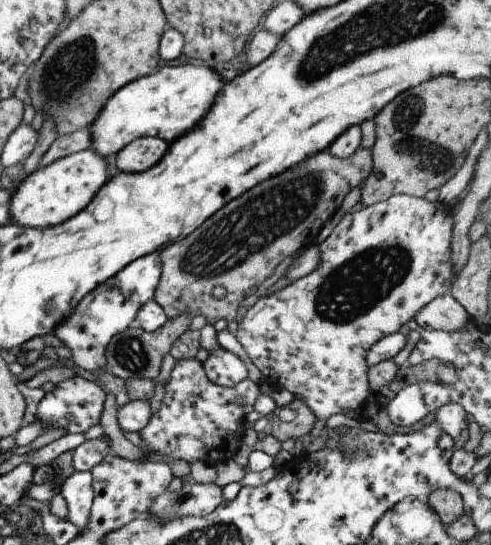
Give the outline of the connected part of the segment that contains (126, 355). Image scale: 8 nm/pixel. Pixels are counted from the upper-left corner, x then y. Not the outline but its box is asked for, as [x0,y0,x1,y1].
[106,314,192,381]

